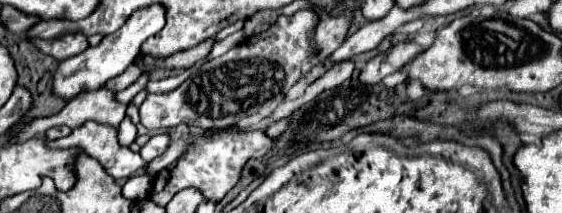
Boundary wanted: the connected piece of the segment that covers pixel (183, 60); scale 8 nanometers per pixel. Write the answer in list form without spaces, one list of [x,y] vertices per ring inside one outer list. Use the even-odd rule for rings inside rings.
[[[213,38],[201,42],[199,46],[189,48],[185,52],[177,52],[169,58],[161,58],[161,60],[153,60],[149,56],[139,56],[139,58],[145,60],[145,70],[149,70],[149,68],[191,68],[197,60],[205,58],[211,52],[211,46],[213,46]]]

